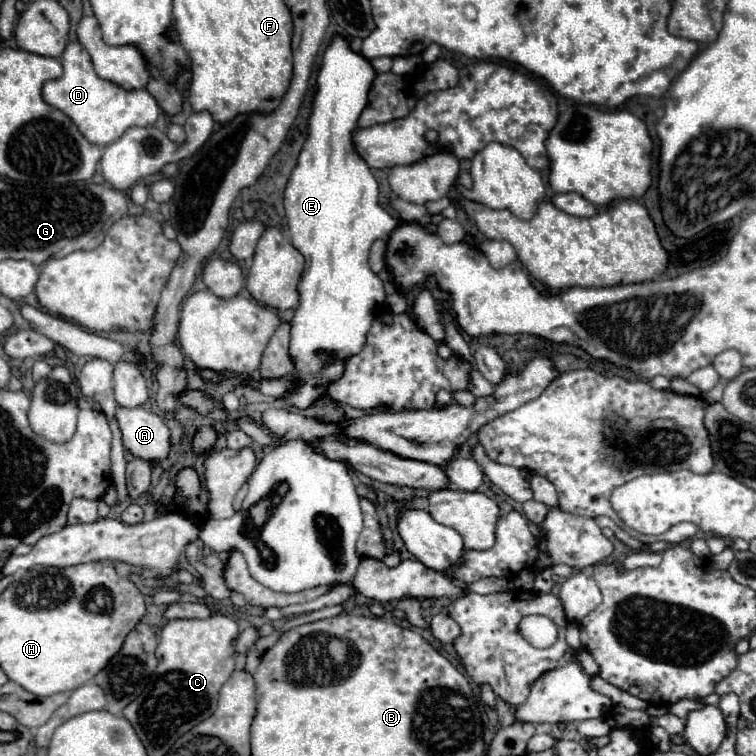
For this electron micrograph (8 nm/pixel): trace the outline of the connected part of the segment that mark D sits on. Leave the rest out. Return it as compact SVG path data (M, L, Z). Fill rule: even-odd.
M69 42L61 56L63 76L43 84L43 98L53 108L67 114L79 128L79 132L97 146L107 146L123 136L125 130L133 126L151 126L159 116L159 106L155 98L145 90L125 90L119 84L103 80L95 74L91 56L83 50L79 42Z

